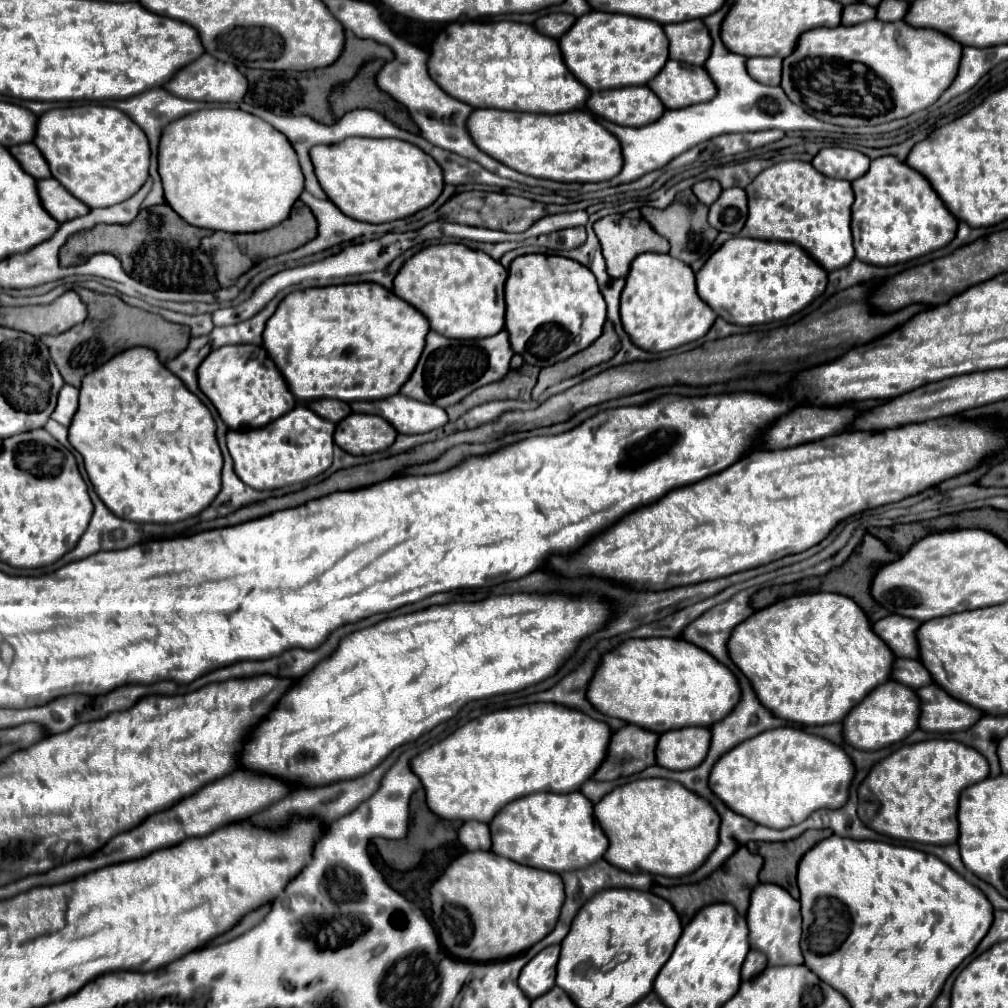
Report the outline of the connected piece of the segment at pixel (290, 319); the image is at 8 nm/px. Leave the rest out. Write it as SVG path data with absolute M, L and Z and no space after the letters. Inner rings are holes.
M363 282L327 288L307 288L287 294L275 310L275 316L267 320L267 328L263 332L263 348L267 350L269 358L273 358L293 396L299 400L383 400L399 392L411 376L423 352L427 332L429 324L425 316L419 314L411 304L379 284Z

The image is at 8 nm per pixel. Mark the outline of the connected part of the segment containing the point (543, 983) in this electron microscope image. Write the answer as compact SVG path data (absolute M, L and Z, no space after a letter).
M559 944L547 946L531 962L527 962L527 966L521 970L519 988L525 992L527 998L535 1000L535 998L547 994L555 986L559 954L561 954Z

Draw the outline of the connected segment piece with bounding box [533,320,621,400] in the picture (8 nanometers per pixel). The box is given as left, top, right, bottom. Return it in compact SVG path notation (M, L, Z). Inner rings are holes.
M607 320L605 322L605 328L603 328L603 334L599 336L599 340L595 340L589 348L585 348L583 352L577 352L575 356L571 356L569 360L565 362L559 362L555 366L549 366L549 368L543 368L539 372L539 378L537 378L537 384L533 388L533 400L539 398L539 394L565 380L565 378L571 378L571 376L577 376L581 374L583 370L591 368L591 366L597 366L601 362L607 362L611 360L617 352L619 352L621 344L619 344L619 336L615 334L613 330L613 324Z

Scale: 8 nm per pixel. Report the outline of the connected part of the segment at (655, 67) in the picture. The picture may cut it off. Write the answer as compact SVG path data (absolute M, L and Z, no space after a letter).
M597 10L587 12L581 18L577 18L573 28L559 38L559 46L567 68L591 92L603 88L623 88L605 84L647 84L669 60L667 36L663 32L663 26L655 24L655 20L637 18L629 14L609 14Z

